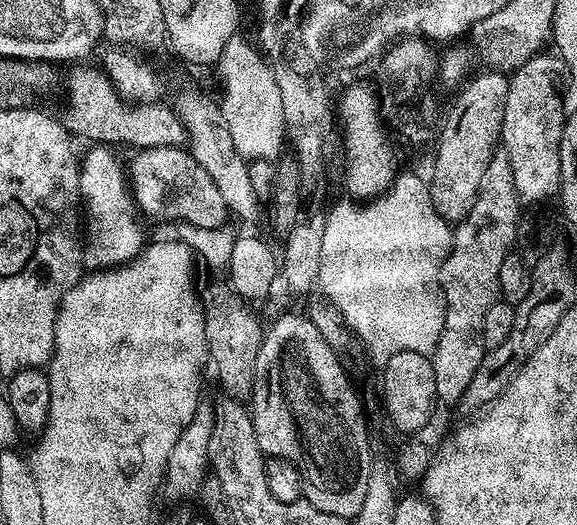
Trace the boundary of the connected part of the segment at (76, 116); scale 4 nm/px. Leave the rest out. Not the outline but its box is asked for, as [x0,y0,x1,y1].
[67,69,189,150]

